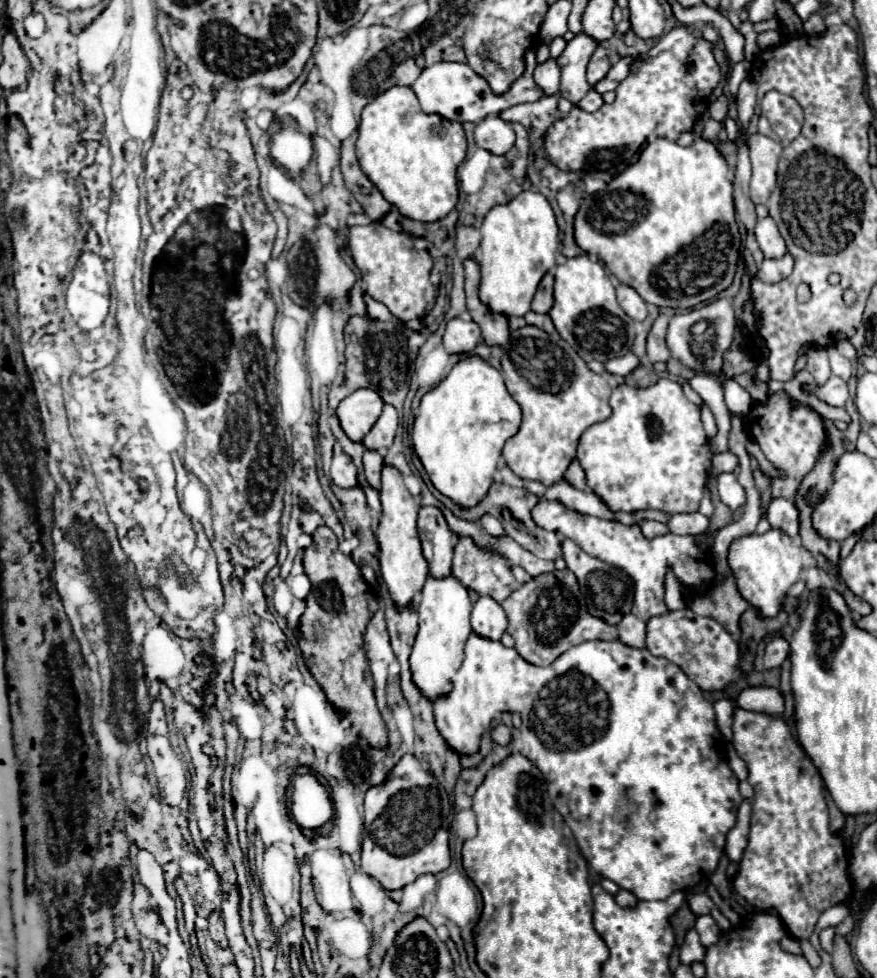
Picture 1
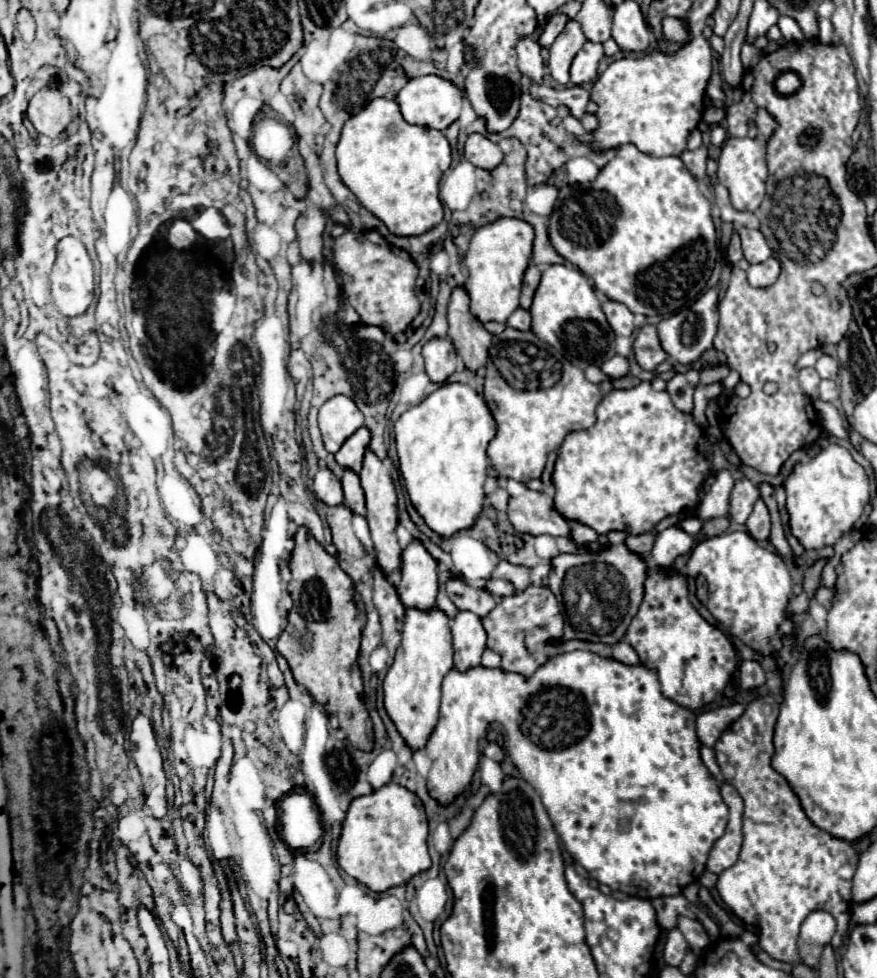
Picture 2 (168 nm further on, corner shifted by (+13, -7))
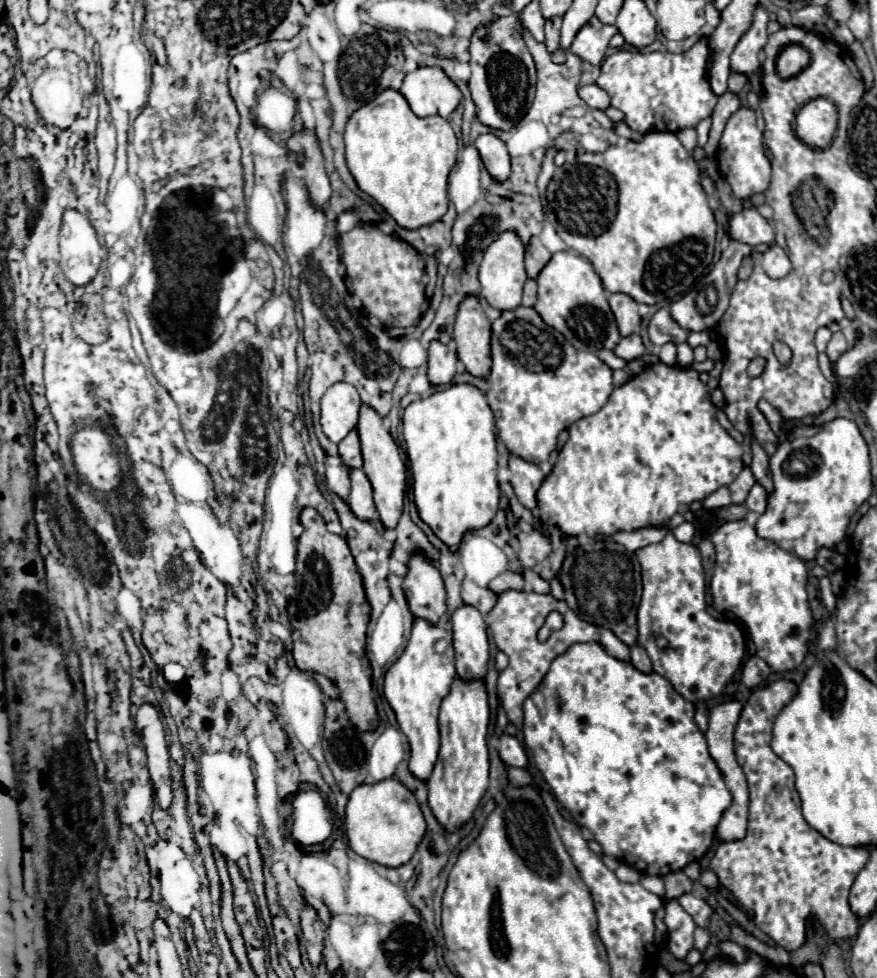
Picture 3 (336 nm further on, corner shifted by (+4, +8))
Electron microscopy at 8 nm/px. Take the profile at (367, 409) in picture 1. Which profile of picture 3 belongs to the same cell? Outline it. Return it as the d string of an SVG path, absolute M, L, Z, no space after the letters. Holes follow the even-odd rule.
M333 384L321 398L321 428L333 442L341 442L359 420L359 392L351 384Z

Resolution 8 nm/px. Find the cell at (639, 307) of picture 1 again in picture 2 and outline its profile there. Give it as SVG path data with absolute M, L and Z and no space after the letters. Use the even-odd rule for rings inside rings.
M598 293L598 299L600 299L600 307L602 307L610 327L614 329L614 333L630 337L632 331L634 331L634 315L632 315L632 311L626 305L610 301L600 293Z

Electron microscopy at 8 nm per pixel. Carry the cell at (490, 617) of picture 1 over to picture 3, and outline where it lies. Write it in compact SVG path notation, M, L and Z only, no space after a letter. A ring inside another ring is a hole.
M463 604L451 616L457 676L483 678L489 662L487 624L477 608Z

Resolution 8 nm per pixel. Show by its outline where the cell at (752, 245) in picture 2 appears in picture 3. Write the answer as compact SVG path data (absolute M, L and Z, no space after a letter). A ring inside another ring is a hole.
M747 208L731 218L729 236L739 242L745 242L749 246L775 242L775 232L773 232L769 220L765 220L755 208Z

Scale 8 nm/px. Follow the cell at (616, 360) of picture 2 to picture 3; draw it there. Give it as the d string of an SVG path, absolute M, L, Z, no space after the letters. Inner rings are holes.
M631 334L631 336L621 338L621 342L615 346L613 352L623 360L635 360L635 358L641 358L645 354L645 348L643 348L641 336Z

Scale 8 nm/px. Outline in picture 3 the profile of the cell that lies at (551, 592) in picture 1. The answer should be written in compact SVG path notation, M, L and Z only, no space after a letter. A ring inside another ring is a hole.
M525 590L501 592L495 608L485 616L485 622L493 632L493 640L495 640L497 648L509 656L509 666L499 674L497 692L499 692L501 704L509 716L509 720L517 728L521 728L521 724L523 724L521 706L523 706L525 698L539 686L539 682L543 680L543 676L549 670L551 660L555 656L563 654L571 644L595 640L595 642L603 644L611 656L629 662L629 646L625 646L609 628L599 628L599 626L579 620L575 616L575 612L571 612L571 608L567 608L567 604L563 600L557 600L553 594L537 594L537 592L525 592ZM553 610L557 610L565 618L565 626L559 632L553 632L547 642L539 642L537 632L545 624L545 618L549 616L549 612L553 612Z

